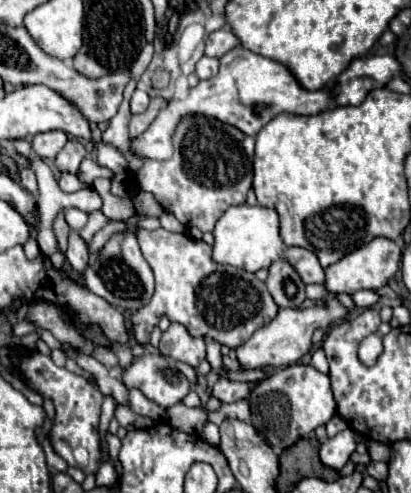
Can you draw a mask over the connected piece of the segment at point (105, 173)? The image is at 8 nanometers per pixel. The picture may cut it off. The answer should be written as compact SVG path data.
M85 158L85 160L81 162L77 176L79 176L79 180L85 182L85 184L91 184L95 178L113 178L111 170L99 166L95 160L89 160L89 158Z

